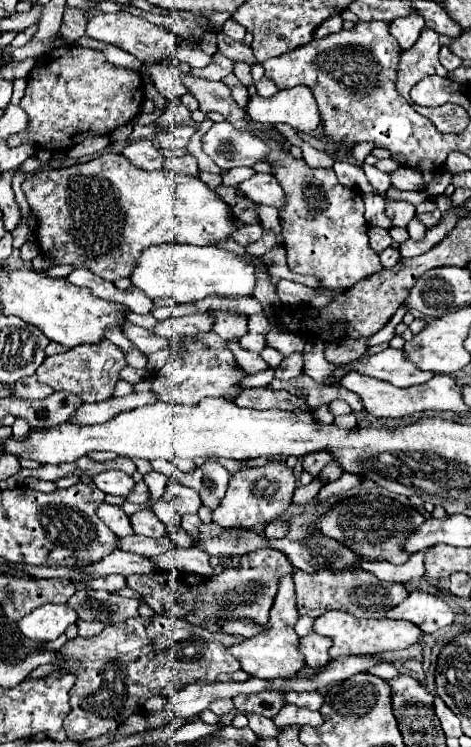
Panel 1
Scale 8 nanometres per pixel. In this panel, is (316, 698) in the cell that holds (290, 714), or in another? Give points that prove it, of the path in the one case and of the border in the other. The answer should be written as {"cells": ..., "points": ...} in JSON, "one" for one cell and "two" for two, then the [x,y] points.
{"cells":"two","points":[[286,704],[297,705],[297,707],[307,708],[311,711],[320,711]]}

